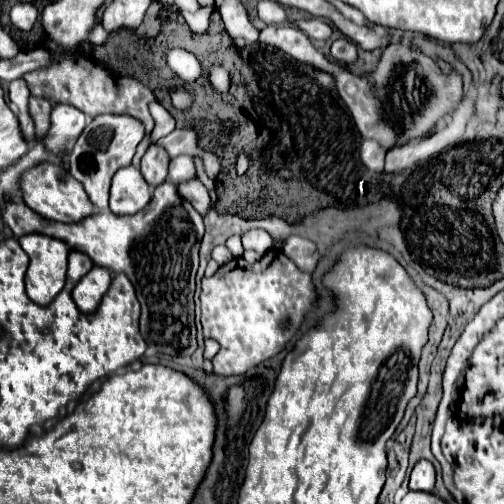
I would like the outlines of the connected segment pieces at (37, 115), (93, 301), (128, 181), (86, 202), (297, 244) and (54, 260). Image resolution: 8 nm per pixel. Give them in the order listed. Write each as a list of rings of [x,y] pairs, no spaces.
[[[32,96],[30,98],[30,114],[32,114],[34,124],[36,124],[36,140],[38,142],[50,130],[48,128],[50,126],[50,112],[52,112],[54,106],[56,106],[54,100],[48,100],[48,98],[42,98],[42,96]]]
[[[94,266],[72,290],[72,298],[76,302],[76,306],[80,308],[80,312],[90,314],[98,308],[98,304],[102,302],[104,294],[108,292],[112,282],[112,274],[106,268]]]
[[[126,166],[112,176],[110,210],[114,214],[136,214],[150,202],[150,186],[138,168]]]
[[[40,162],[38,166],[34,166],[32,170],[22,174],[20,190],[22,190],[22,198],[24,198],[26,206],[30,206],[36,214],[40,214],[48,220],[74,224],[78,220],[82,222],[84,218],[94,214],[94,204],[90,202],[88,194],[84,192],[84,188],[76,182],[76,178],[72,178],[72,174],[64,166]]]
[[[288,236],[284,240],[284,244],[280,246],[280,250],[304,272],[312,272],[318,264],[318,258],[320,258],[314,242],[306,240],[302,236]]]
[[[38,233],[24,235],[18,241],[30,256],[26,294],[32,302],[48,306],[66,284],[70,248],[61,240]]]

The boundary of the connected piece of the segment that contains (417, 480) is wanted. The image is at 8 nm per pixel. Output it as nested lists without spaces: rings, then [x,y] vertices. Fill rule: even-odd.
[[[420,460],[410,474],[410,490],[432,492],[434,488],[434,466],[428,460]]]

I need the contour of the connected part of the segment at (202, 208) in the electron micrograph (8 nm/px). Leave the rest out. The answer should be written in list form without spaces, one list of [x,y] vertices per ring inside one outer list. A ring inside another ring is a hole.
[[[196,178],[196,180],[190,180],[190,182],[184,182],[184,184],[178,184],[178,192],[202,214],[206,216],[208,210],[210,210],[210,196],[208,196],[208,190],[204,188],[204,184]]]

